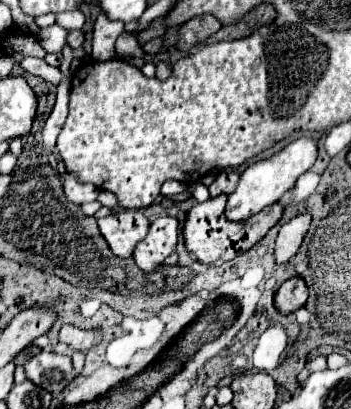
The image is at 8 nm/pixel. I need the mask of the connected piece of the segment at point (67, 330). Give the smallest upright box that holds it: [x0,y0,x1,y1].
[60,324,102,350]

